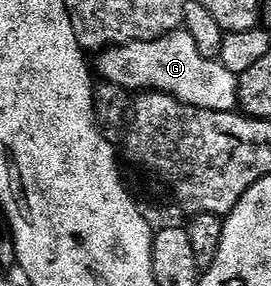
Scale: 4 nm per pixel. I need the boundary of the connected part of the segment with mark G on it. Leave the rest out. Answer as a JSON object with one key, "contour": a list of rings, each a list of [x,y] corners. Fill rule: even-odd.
{"contour":[[[184,28],[174,30],[170,34],[160,36],[156,40],[147,42],[128,42],[123,46],[111,46],[103,49],[97,55],[96,74],[102,82],[120,84],[131,92],[149,92],[159,90],[162,94],[171,94],[177,102],[184,102],[189,106],[196,106],[212,112],[237,111],[238,105],[238,75],[228,72],[224,64],[217,58],[206,58],[196,48],[196,40]]]}

